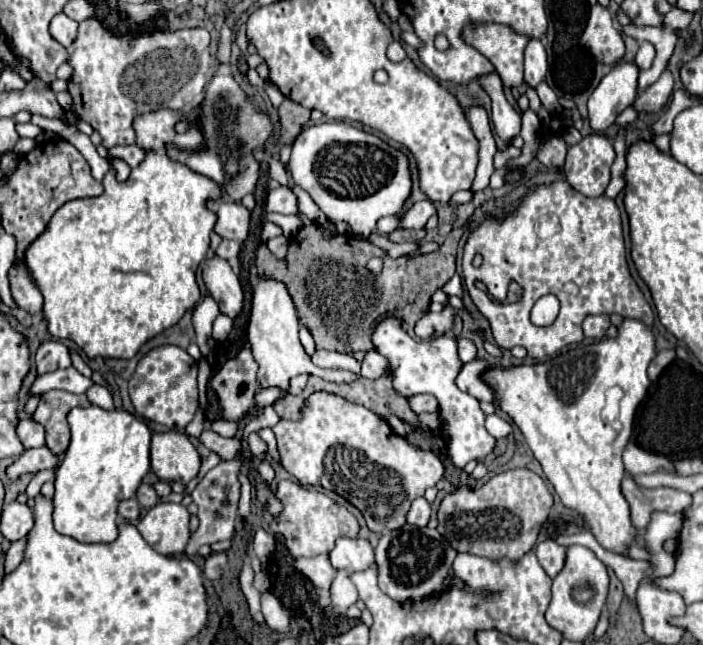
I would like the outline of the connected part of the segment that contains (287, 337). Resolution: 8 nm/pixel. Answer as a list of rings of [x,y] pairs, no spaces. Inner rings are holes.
[[[258,279],[252,297],[252,315],[248,325],[248,341],[258,363],[258,385],[262,389],[278,387],[288,391],[290,379],[300,373],[310,373],[312,359],[304,353],[298,339],[298,315],[286,287],[272,279]]]

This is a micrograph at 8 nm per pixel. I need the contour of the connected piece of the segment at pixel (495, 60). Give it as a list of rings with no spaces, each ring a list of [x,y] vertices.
[[[472,23],[462,31],[463,40],[502,71],[502,83],[518,87],[524,83],[524,49],[530,37],[500,23]]]

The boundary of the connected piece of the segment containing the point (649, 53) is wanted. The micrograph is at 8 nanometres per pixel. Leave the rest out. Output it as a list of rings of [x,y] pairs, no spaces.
[[[644,41],[644,43],[640,45],[638,53],[636,53],[636,63],[638,63],[640,69],[650,69],[654,57],[656,57],[656,49],[654,49],[654,45],[648,43],[648,41]]]

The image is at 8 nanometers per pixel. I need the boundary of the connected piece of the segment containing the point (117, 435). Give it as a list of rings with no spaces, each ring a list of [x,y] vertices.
[[[76,407],[70,411],[70,429],[72,441],[68,447],[66,457],[62,459],[56,471],[56,495],[54,495],[54,527],[58,533],[74,537],[84,543],[110,543],[118,537],[118,503],[122,499],[130,499],[136,495],[138,485],[142,483],[144,475],[150,471],[150,427],[132,415],[126,409],[112,409],[106,411],[102,407]]]

